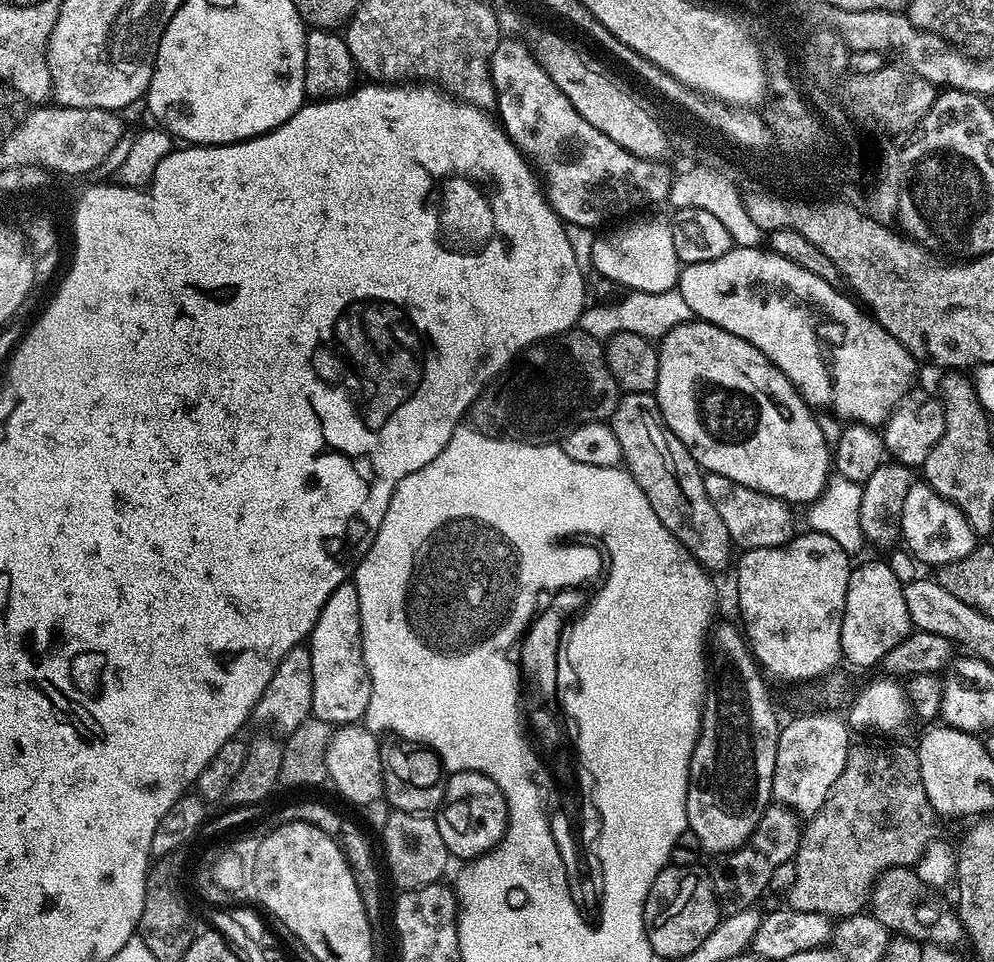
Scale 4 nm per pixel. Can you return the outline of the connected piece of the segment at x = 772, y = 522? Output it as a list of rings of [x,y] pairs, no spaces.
[[[720,472],[707,473],[702,483],[706,486],[706,494],[710,494],[710,502],[714,502],[714,510],[718,510],[722,522],[726,522],[726,530],[730,530],[730,538],[737,549],[777,548],[792,539],[793,509],[784,501],[742,486],[737,480],[722,478]]]

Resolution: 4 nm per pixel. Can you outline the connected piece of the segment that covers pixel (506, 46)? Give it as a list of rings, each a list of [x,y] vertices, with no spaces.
[[[523,39],[501,40],[492,55],[492,81],[496,87],[498,119],[504,131],[521,152],[538,166],[540,163],[544,170],[542,178],[546,183],[548,200],[565,225],[577,224],[595,229],[611,216],[624,216],[627,212],[634,211],[636,204],[667,201],[670,180],[669,177],[664,177],[660,166],[649,160],[639,160],[637,156],[631,156],[629,152],[622,150],[622,146],[618,146],[618,142],[610,142],[610,138],[606,138],[602,130],[594,130],[594,126],[590,126],[586,118],[577,115],[572,118],[566,94],[558,90],[558,86],[543,69],[539,59],[528,51],[528,45]]]

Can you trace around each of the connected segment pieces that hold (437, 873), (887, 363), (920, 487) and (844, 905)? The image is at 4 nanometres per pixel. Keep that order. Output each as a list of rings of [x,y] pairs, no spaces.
[[[391,811],[384,826],[384,848],[388,868],[399,891],[420,889],[443,879],[442,874],[450,861],[448,847],[442,839],[439,821],[431,815]]]
[[[733,246],[713,261],[684,264],[678,290],[686,298],[693,317],[726,330],[729,336],[742,338],[787,383],[793,384],[813,409],[845,416],[843,419],[848,422],[883,425],[898,401],[913,387],[917,361],[851,295],[843,296],[834,285],[832,280],[818,278],[818,274],[794,266],[794,262],[771,250]]]
[[[914,482],[907,491],[906,500],[901,508],[898,532],[899,530],[904,535],[903,547],[924,566],[927,564],[943,566],[950,562],[958,562],[958,558],[966,558],[966,554],[970,554],[970,550],[978,543],[976,533],[969,528],[962,513],[949,500],[938,495],[927,482]]]
[[[853,743],[848,749],[846,766],[842,774],[838,774],[838,782],[830,786],[830,794],[826,794],[826,802],[811,817],[812,824],[803,829],[800,845],[795,854],[796,865],[794,866],[794,886],[786,894],[787,907],[794,910],[806,910],[807,912],[817,912],[829,918],[843,918],[846,916],[859,916],[869,907],[872,888],[876,885],[876,879],[886,870],[891,868],[912,868],[924,856],[924,851],[934,840],[937,839],[936,821],[938,815],[930,804],[926,790],[923,789],[922,774],[919,772],[919,762],[917,760],[917,749],[904,744],[856,744]]]

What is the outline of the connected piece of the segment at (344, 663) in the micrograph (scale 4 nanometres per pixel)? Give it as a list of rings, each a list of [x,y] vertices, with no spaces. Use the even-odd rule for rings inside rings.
[[[342,583],[334,594],[330,594],[326,606],[322,606],[322,614],[312,631],[308,649],[312,655],[314,674],[312,716],[326,720],[333,726],[363,721],[372,691],[370,674],[362,654],[358,590],[355,583]]]

